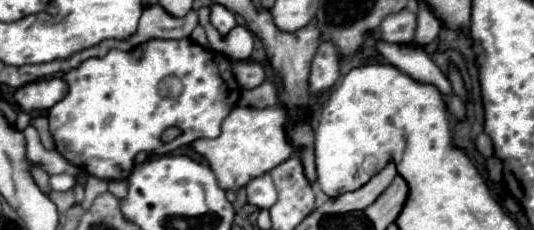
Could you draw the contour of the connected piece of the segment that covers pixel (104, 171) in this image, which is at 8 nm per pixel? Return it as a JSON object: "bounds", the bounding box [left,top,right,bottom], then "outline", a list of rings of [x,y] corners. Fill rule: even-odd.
{"bounds":[49,40,241,180],"outline":[[[149,40],[131,52],[111,50],[103,58],[89,58],[79,68],[67,72],[63,80],[69,84],[69,94],[57,102],[49,110],[49,130],[53,134],[57,152],[69,160],[73,166],[85,170],[91,176],[103,180],[125,180],[131,174],[133,158],[139,152],[149,154],[167,154],[181,146],[187,146],[199,138],[217,138],[221,134],[221,122],[227,114],[237,106],[241,88],[231,72],[231,62],[227,56],[205,50],[193,40]],[[163,80],[181,80],[181,90],[173,88],[175,82],[165,82],[165,90],[161,90]],[[177,126],[183,130],[179,138],[165,144],[161,142],[161,134]]]}

